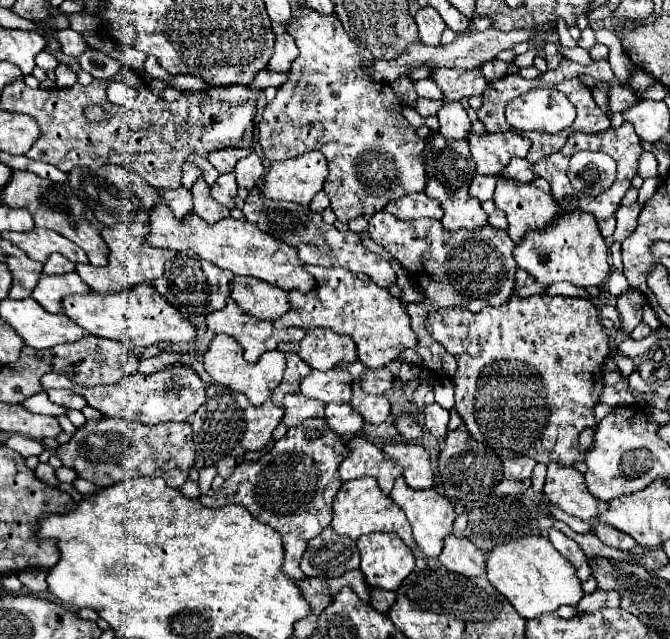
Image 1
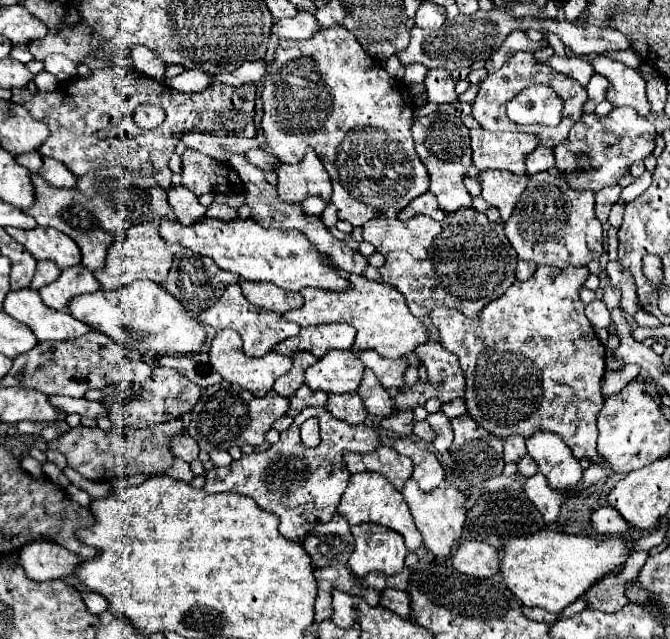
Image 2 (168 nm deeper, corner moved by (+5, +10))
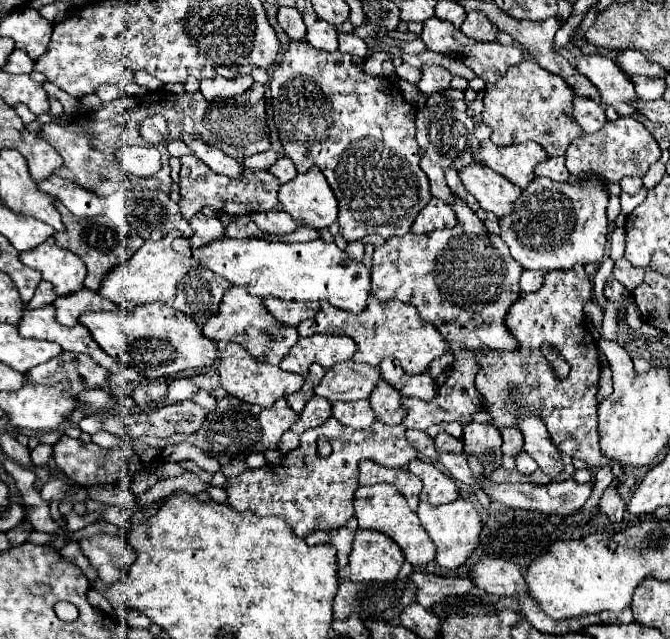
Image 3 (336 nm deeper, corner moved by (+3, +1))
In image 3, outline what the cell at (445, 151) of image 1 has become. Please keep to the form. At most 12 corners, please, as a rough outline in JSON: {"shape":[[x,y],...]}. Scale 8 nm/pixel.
{"shape":[[455,103],[419,111],[431,195],[453,205],[445,169],[473,163],[475,125]]}

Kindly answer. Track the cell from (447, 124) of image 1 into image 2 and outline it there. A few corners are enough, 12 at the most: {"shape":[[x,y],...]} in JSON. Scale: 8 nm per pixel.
{"shape":[[443,68],[427,72],[429,102],[457,100],[455,80]]}

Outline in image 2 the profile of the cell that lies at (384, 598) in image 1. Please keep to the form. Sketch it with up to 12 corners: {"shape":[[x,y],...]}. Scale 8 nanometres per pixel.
{"shape":[[403,590],[381,592],[381,606],[409,618],[409,596]]}

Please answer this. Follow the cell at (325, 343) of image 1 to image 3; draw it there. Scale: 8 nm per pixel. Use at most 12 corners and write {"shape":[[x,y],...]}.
{"shape":[[345,335],[299,337],[281,369],[307,375],[351,359],[357,345]]}

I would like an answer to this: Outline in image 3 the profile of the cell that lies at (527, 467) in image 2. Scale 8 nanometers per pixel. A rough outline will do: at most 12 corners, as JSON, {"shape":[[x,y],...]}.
{"shape":[[525,451],[517,455],[517,471],[533,475],[537,463]]}

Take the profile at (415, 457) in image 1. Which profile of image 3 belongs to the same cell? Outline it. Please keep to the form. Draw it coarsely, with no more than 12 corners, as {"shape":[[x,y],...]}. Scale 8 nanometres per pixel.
{"shape":[[413,459],[421,477],[419,499],[443,505],[459,497],[455,481],[433,463]]}

